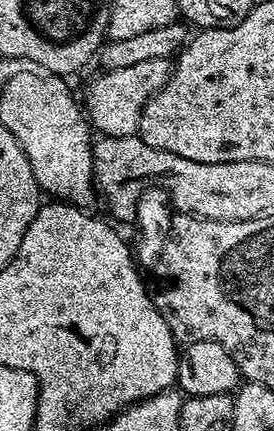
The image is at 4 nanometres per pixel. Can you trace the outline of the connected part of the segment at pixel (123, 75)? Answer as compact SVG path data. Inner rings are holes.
M149 58L149 62L133 62L133 66L100 71L100 76L87 88L87 104L85 100L85 115L92 129L104 136L136 135L143 107L167 83L172 67L171 60Z

